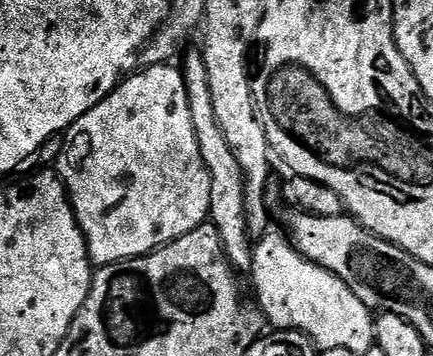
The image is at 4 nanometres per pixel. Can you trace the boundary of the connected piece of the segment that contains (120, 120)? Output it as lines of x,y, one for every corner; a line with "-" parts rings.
174,64
148,66
123,78
109,96
100,100
100,104
96,104
96,108
84,112
84,116
80,116
80,120
76,120
70,125
69,130
65,131
64,148
56,163
56,173
62,183
66,185
66,195
70,198
82,235
86,237
86,250
90,253
91,263
95,267
113,266
116,262
126,262
130,258
145,258
147,254
151,254
158,247
166,246
172,240
203,225
210,216
212,184
210,183
210,173
204,164
204,156
200,156
196,128
192,128
192,108
188,108
188,92
181,69

